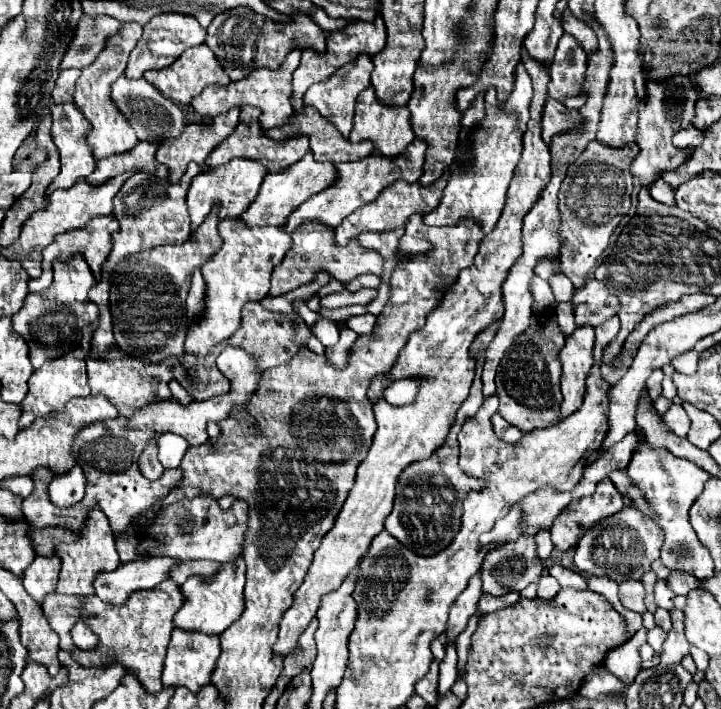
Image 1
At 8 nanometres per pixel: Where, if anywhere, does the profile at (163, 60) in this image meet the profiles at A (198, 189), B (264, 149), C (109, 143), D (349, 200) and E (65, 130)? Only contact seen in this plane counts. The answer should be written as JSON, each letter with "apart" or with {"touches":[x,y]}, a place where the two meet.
{"A":"apart","B":"apart","C":{"touches":[132,49]},"D":"apart","E":"apart"}

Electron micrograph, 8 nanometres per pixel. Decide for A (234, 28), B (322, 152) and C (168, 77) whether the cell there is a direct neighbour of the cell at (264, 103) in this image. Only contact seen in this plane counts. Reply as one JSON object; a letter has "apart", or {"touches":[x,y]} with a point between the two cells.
{"A":{"touches":[266,67]},"B":{"touches":[282,125]},"C":{"touches":[206,86]}}

